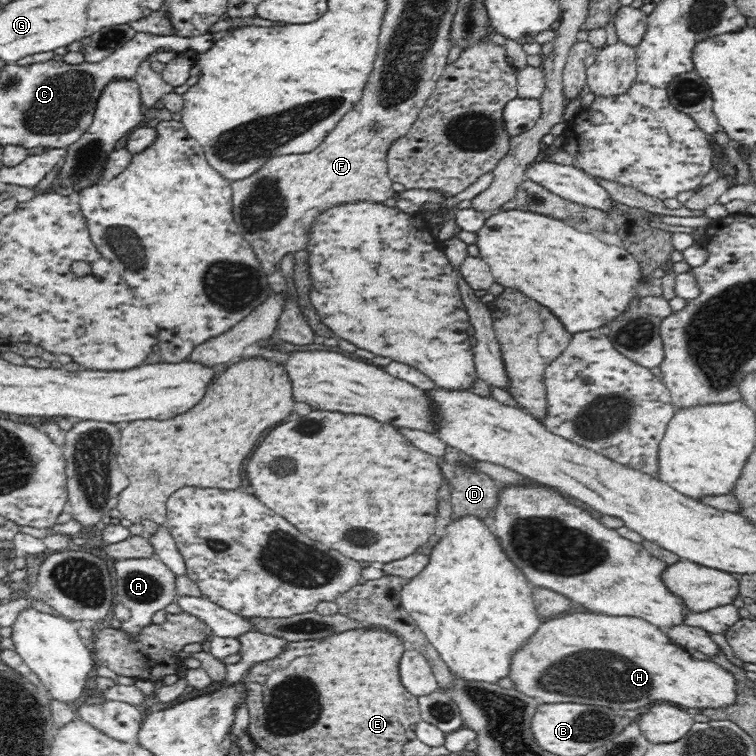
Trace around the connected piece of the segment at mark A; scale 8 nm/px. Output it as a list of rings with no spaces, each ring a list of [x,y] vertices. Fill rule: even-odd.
[[[156,557],[117,559],[114,563],[114,572],[116,572],[116,578],[113,580],[115,600],[130,609],[130,618],[121,624],[121,629],[128,634],[138,634],[142,628],[152,624],[154,613],[164,610],[178,597],[176,575]]]

